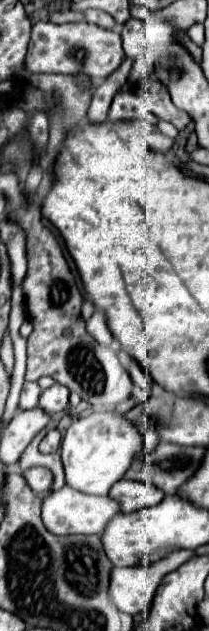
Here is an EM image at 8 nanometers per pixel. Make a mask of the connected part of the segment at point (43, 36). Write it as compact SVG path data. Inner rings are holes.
M37 21L31 31L31 43L25 57L29 73L85 73L95 81L107 79L125 59L119 31L101 29L91 23L57 25L51 21Z

